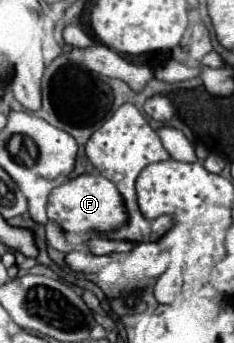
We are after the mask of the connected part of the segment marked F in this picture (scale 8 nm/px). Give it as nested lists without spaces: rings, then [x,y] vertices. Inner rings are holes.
[[[83,173],[67,179],[63,185],[55,187],[47,201],[47,217],[61,225],[65,231],[85,233],[85,231],[111,231],[125,223],[125,205],[121,203],[121,193],[115,183],[99,173]]]

